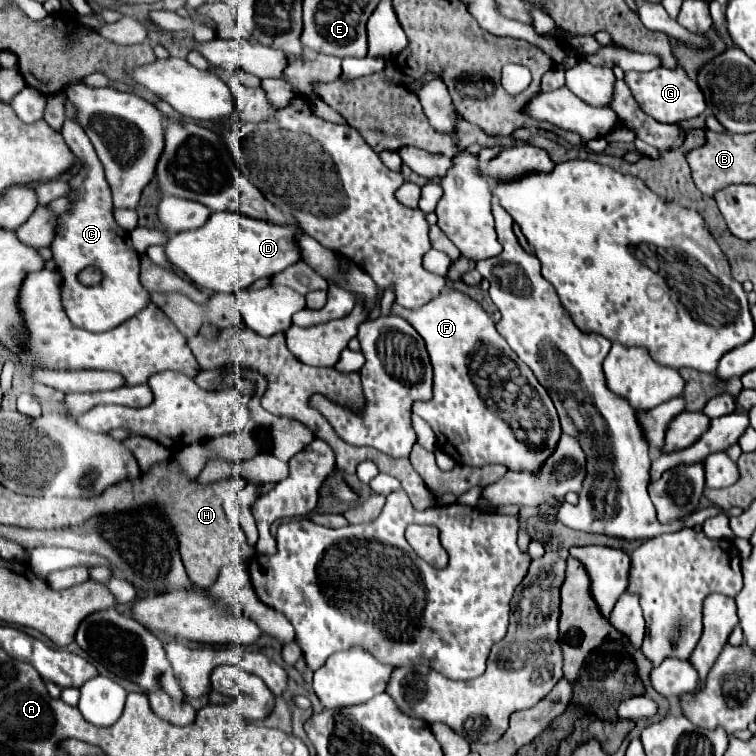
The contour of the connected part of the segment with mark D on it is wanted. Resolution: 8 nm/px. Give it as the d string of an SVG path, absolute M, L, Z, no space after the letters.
M224 211L212 213L200 229L174 235L164 249L168 261L184 271L200 289L238 293L250 287L256 279L274 277L302 259L302 249L296 245L296 229L296 225L276 225L234 211Z

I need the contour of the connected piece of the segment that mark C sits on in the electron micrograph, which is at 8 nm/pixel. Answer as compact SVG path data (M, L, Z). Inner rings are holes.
M66 119L60 129L66 145L80 157L82 169L80 173L70 181L74 193L72 199L72 211L66 215L60 215L58 227L56 227L56 239L52 241L52 253L54 261L64 277L62 283L62 303L70 317L70 321L76 327L100 333L112 327L118 327L138 311L142 311L150 295L140 283L140 255L132 247L130 233L124 231L112 217L112 193L108 187L108 181L104 177L104 167L84 133L84 129L74 121ZM86 267L98 267L102 273L102 281L98 285L82 285L78 281L78 273Z

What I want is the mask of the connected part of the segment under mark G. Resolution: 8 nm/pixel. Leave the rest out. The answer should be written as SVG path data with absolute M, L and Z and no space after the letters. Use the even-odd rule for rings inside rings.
M660 67L660 69L648 71L648 73L626 71L624 83L632 91L632 97L636 99L640 109L660 123L670 123L670 125L680 123L684 119L700 115L706 109L706 101L704 101L704 95L702 95L698 83L694 79L690 79L682 67L674 67L674 69Z

